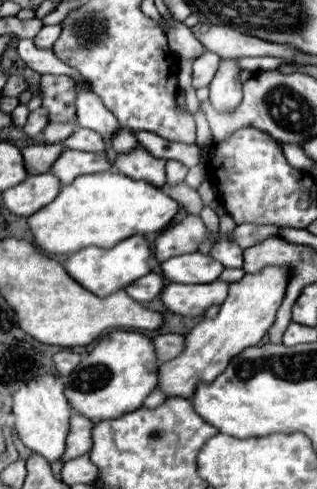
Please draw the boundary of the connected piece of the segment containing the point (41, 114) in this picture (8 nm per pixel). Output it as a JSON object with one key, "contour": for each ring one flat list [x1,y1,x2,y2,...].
{"contour":[[38,108,38,110,30,112,28,122,26,122,26,126,24,126,22,130,26,132,26,136,28,136,28,138,38,140,38,136,42,134,42,130,44,130,44,126,46,126,46,124,48,124,48,116,46,116,44,108]]}

